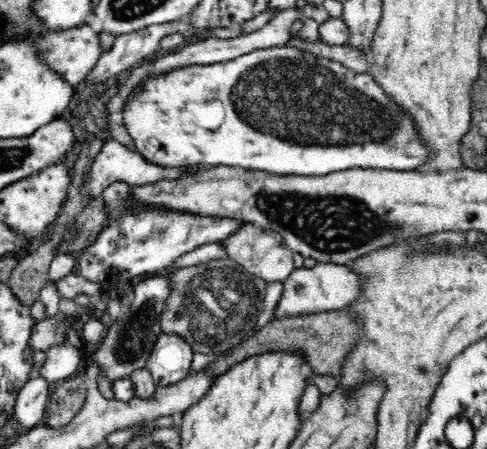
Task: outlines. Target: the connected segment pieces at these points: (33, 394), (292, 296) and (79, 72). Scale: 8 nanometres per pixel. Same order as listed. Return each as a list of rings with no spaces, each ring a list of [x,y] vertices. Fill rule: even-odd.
[[[32,378],[23,384],[11,410],[17,428],[27,431],[45,418],[50,388],[51,385],[43,378]]]
[[[318,262],[312,268],[295,267],[288,278],[283,280],[283,292],[274,316],[298,316],[344,309],[358,298],[359,280],[347,265]]]
[[[84,24],[70,28],[70,30],[56,30],[50,32],[46,36],[42,36],[38,40],[34,40],[36,54],[39,60],[43,62],[56,76],[59,76],[64,82],[74,86],[80,80],[86,78],[89,70],[92,70],[102,53],[100,41],[98,41],[98,33],[94,32],[91,27]]]

